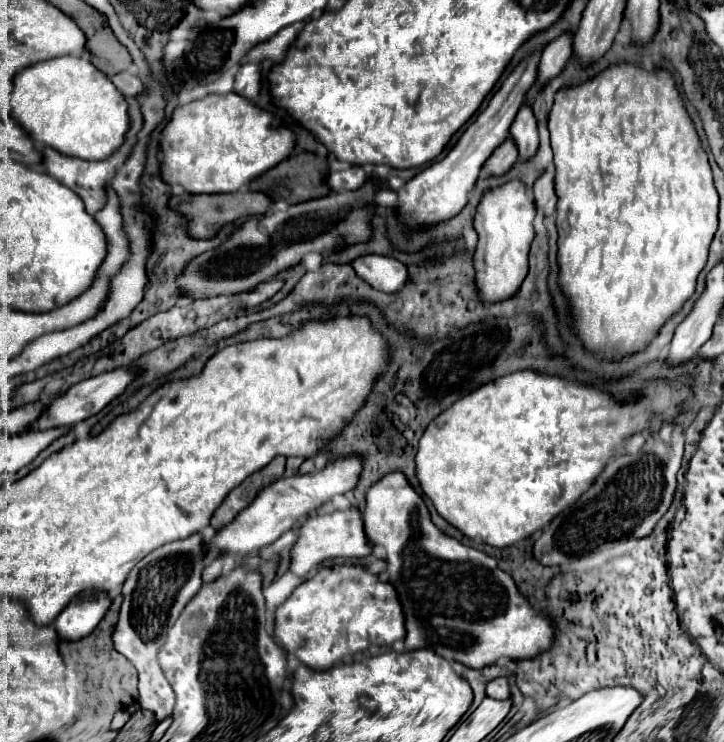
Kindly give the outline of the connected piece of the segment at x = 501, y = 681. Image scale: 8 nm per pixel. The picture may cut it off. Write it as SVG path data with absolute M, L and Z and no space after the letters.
M505 677L493 679L493 681L487 685L487 695L493 697L493 699L507 699L507 697L511 697L509 681L507 681Z

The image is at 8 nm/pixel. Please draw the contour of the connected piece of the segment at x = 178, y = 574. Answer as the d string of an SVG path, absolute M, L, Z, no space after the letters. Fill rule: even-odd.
M195 533L181 541L171 541L163 547L157 547L147 557L143 557L137 567L131 569L131 575L123 583L123 605L119 613L119 621L113 633L115 649L125 655L139 673L139 698L141 709L155 713L157 723L173 713L175 707L175 693L165 679L163 671L157 665L157 647L161 647L167 639L167 631L173 627L175 619L189 603L189 599L199 591L205 569L205 555L203 555L203 535ZM169 591L171 591L171 607L169 605Z

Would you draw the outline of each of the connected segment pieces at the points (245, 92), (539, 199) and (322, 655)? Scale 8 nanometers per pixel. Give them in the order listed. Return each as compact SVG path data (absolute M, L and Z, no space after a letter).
M245 63L239 67L235 75L235 87L233 91L243 95L249 101L257 101L261 89L261 71L257 63Z
M547 169L543 171L535 185L533 185L533 191L535 191L535 203L537 207L543 207L545 215L551 215L557 207L557 195L555 195L555 171L553 169Z
M361 565L323 567L317 575L303 581L291 597L275 613L275 635L281 639L287 653L293 653L301 663L313 669L329 669L349 653L359 653L369 645L391 645L405 635L403 609L397 591L391 583L379 581Z

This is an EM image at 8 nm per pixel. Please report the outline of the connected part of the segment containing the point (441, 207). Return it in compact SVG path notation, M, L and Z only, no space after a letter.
M533 51L529 57L525 57L509 73L509 77L503 81L499 91L491 97L487 109L475 119L475 123L471 123L467 127L467 131L461 135L459 143L451 149L451 153L447 153L447 157L443 161L421 171L415 179L411 179L403 189L397 191L397 195L399 195L397 207L399 207L401 217L407 221L407 225L445 221L445 219L457 215L467 205L469 193L479 177L483 163L487 161L491 151L509 137L509 127L511 127L519 107L523 105L527 91L535 83L535 75L539 71L539 59L541 59L541 51Z

